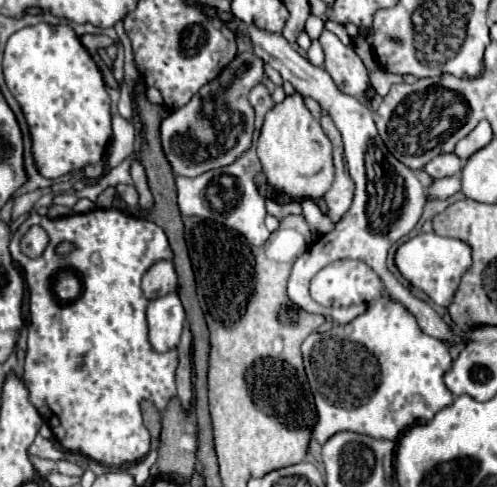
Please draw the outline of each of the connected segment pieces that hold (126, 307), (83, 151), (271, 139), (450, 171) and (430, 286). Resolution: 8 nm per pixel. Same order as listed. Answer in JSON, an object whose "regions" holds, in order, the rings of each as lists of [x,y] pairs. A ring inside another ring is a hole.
{"regions":[[[[92,209],[88,213],[74,213],[60,219],[32,213],[18,227],[8,249],[14,261],[22,267],[30,289],[30,329],[24,363],[24,385],[28,389],[30,403],[46,417],[64,447],[106,467],[122,467],[142,461],[150,449],[150,433],[142,423],[140,401],[148,399],[158,411],[164,411],[168,401],[176,397],[178,349],[174,347],[166,353],[154,353],[148,341],[146,325],[148,299],[140,289],[140,279],[152,263],[172,259],[172,249],[164,231],[148,219],[132,217],[118,209]],[[30,225],[42,225],[50,235],[50,245],[40,259],[26,257],[20,251],[20,239]],[[60,243],[70,243],[72,251],[58,255],[56,247]],[[60,269],[76,271],[82,281],[82,295],[66,305],[58,303],[50,289],[52,277]]],[[[40,23],[36,27],[24,27],[18,33],[14,33],[4,49],[4,77],[10,93],[20,103],[26,115],[32,133],[34,159],[44,177],[56,179],[70,171],[78,171],[88,163],[98,163],[102,159],[112,131],[110,97],[106,93],[100,69],[96,67],[94,59],[82,47],[78,35],[70,27],[60,25],[58,29],[54,29],[46,23]]],[[[300,93],[286,97],[266,113],[256,141],[256,153],[262,163],[266,185],[270,187],[270,197],[276,201],[302,201],[306,197],[318,201],[334,181],[330,139],[322,131],[318,119],[306,109]]],[[[456,153],[438,155],[436,159],[432,159],[432,161],[424,167],[424,171],[428,171],[434,179],[460,173],[460,169],[462,169],[462,161],[460,161],[460,157],[458,157]]],[[[420,233],[402,243],[394,255],[394,263],[402,277],[416,289],[424,291],[436,305],[448,307],[458,289],[460,277],[470,267],[470,247],[452,237],[440,237],[436,233]]]]}

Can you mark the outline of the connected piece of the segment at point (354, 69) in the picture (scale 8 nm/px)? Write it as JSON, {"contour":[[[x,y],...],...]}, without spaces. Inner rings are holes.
{"contour":[[[330,31],[320,35],[320,45],[326,55],[324,69],[330,73],[336,87],[350,97],[362,95],[368,87],[368,73],[354,47],[342,45],[340,39]]]}

